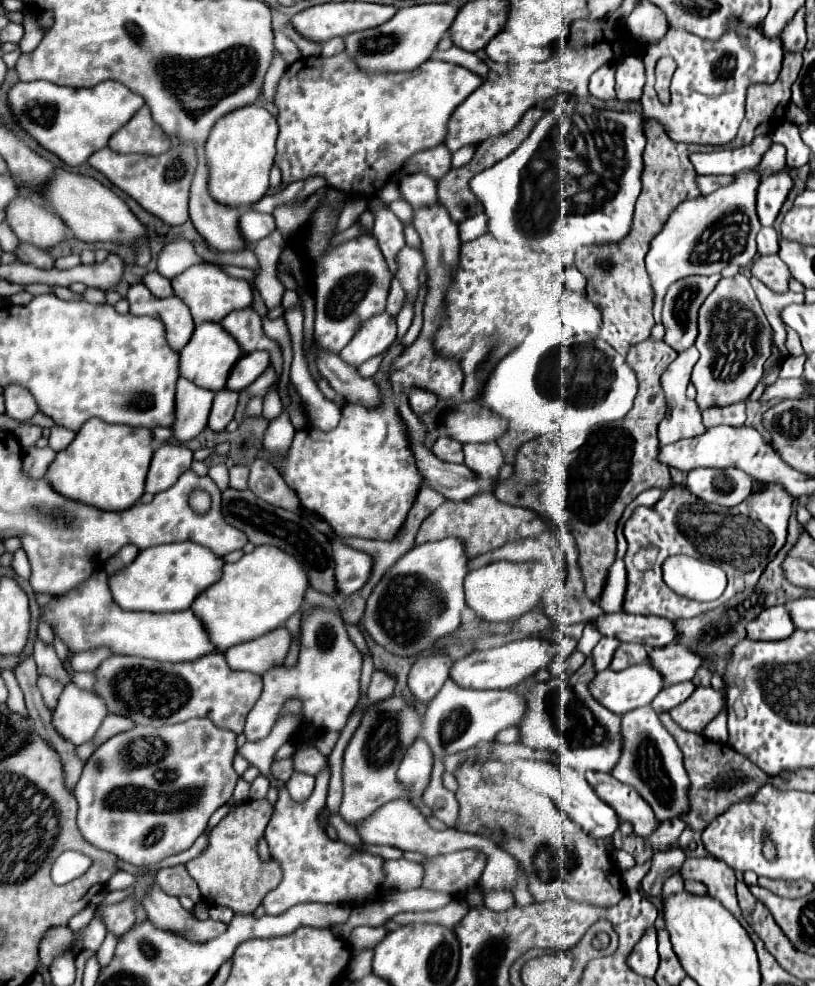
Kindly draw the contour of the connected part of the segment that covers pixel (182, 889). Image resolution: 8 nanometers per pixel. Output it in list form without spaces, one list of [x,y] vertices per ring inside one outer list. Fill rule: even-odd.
[[[177,864],[173,868],[167,868],[167,872],[164,872],[164,870],[159,871],[155,880],[159,887],[168,895],[177,898],[189,896],[193,902],[199,902],[201,900],[201,892],[199,892],[195,880],[187,874],[187,870],[185,870],[185,865],[183,864]],[[164,873],[166,876],[162,876]]]

